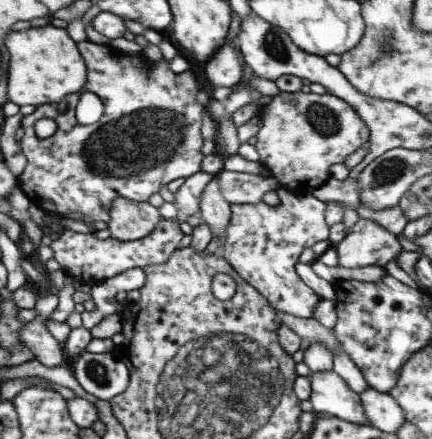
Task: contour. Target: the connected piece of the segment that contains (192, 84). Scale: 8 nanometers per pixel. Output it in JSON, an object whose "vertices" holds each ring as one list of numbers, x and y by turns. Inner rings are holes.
{"vertices":[[87,40,83,42,78,42,79,51,81,51,81,56,85,59,87,63,87,69,89,69,89,79,83,87,83,91,91,91,95,93,103,105,105,105,105,113,101,116,101,119,97,123,91,125,80,125,76,119,76,109,77,101,79,101,79,93,75,95,67,95,61,103,47,103,47,105,41,105,37,107,33,113,23,116,22,126,23,129,22,137,20,139,20,146,22,147,22,152,25,154,27,163,23,173,18,177,18,186,23,190,23,193,27,195,33,205,39,205,42,210,46,210,48,213,58,215,59,217,71,218,71,219,82,219,82,221,105,221,108,223,110,218,109,210,111,209,113,201,117,198,132,199,136,202,147,202,148,199,155,193,161,191,163,185,175,181,175,179,187,178,198,171,201,171,201,162,205,156,205,153,201,152,201,147,203,147,203,137,201,134,201,127,203,125,204,115,206,115,207,107,203,101,203,88,201,83,197,81,197,77,193,74,193,71,187,70,184,73,173,73,170,69,170,61,162,58,161,61,149,62,141,61,142,56,140,54,124,54,121,51,116,51,110,45,96,44,89,42],[43,117,47,119,52,119,57,124,57,131,47,137,47,139,39,139,35,134,34,125,36,121]]}

